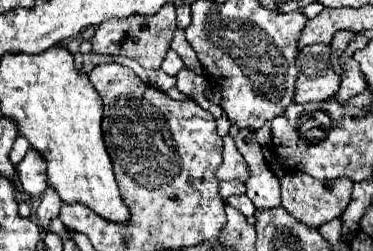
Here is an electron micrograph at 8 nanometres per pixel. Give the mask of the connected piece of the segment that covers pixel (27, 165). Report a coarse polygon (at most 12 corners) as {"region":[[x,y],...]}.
{"region":[[28,149],[16,165],[18,181],[30,197],[46,185],[46,161]]}

